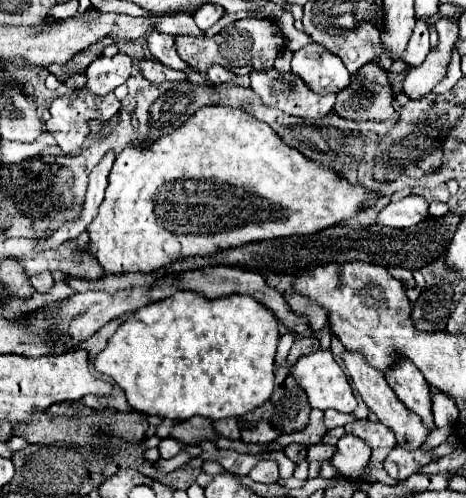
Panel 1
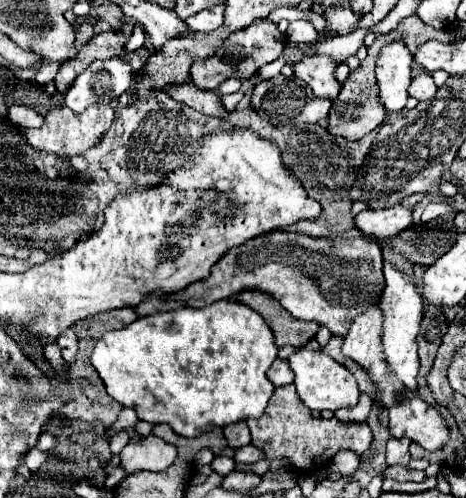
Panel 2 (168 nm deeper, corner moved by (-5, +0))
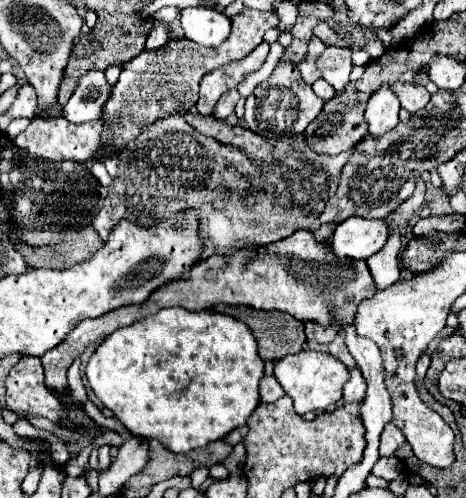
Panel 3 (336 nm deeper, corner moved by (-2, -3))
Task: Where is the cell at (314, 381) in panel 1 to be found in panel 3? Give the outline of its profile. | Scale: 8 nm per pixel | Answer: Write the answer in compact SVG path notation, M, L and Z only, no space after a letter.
M301 350L299 354L289 354L283 356L281 360L275 362L275 378L295 402L295 412L297 414L307 414L315 410L323 410L329 404L337 404L341 400L341 388L349 380L349 370L343 366L339 360L331 358L325 352L315 352L315 350Z

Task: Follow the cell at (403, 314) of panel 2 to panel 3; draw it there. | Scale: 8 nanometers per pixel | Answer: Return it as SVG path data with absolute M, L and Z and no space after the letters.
M389 212L385 218L387 226L389 226L389 236L385 246L367 260L367 266L373 274L375 286L377 290L391 286L399 280L399 250L401 250L401 234L397 230L397 222L399 222L399 212Z

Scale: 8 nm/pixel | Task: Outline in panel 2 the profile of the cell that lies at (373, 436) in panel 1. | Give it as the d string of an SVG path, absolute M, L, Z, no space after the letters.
M294 385L276 387L264 415L258 419L248 419L246 423L250 427L254 447L262 449L268 459L288 459L292 467L300 471L312 471L314 467L326 465L342 449L364 453L374 441L372 429L366 423L342 423L336 417L330 421L312 417L312 411L306 409L302 401L298 401Z

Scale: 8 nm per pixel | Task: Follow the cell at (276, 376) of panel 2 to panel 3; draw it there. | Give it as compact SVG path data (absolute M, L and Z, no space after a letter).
M265 376L265 378L261 380L259 394L261 394L261 402L267 404L267 402L275 402L275 400L279 400L285 392L281 390L281 386L277 384L277 380L275 380L273 376Z

